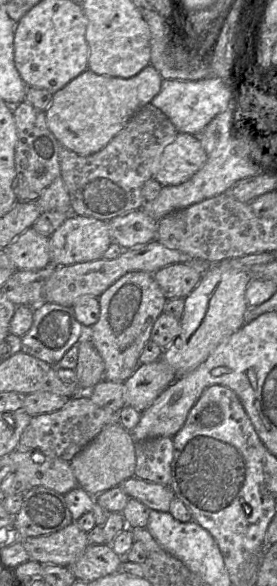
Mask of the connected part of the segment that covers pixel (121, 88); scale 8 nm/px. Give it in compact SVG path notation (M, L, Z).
M150 64L130 78L98 75L86 69L53 94L50 106L45 111L47 125L61 147L82 156L97 153L140 108L151 103L160 92L162 81L159 72Z

